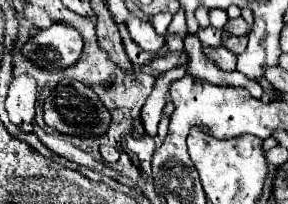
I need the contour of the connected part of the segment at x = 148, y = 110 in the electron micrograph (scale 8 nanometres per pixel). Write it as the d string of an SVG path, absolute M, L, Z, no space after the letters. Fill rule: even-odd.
M190 58L184 64L180 64L180 66L172 68L172 70L168 70L168 72L162 72L162 74L156 76L156 84L152 88L152 94L148 96L148 100L146 100L146 104L142 106L142 112L140 112L142 124L144 124L146 132L152 138L156 138L156 128L158 128L158 122L162 118L162 110L164 110L164 106L168 102L168 88L172 84L172 80L182 78L186 74L188 64L190 64Z

